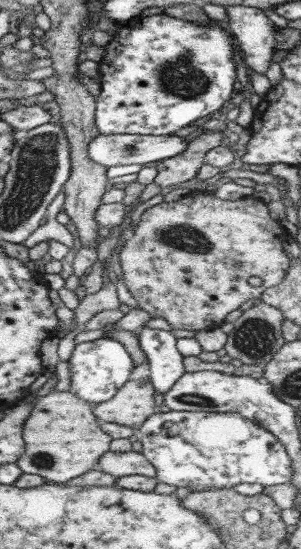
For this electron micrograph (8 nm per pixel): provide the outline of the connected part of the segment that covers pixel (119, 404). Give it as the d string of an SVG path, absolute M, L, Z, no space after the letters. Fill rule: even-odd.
M128 380L112 399L100 402L94 415L108 423L128 426L136 431L157 412L156 389L149 380Z

